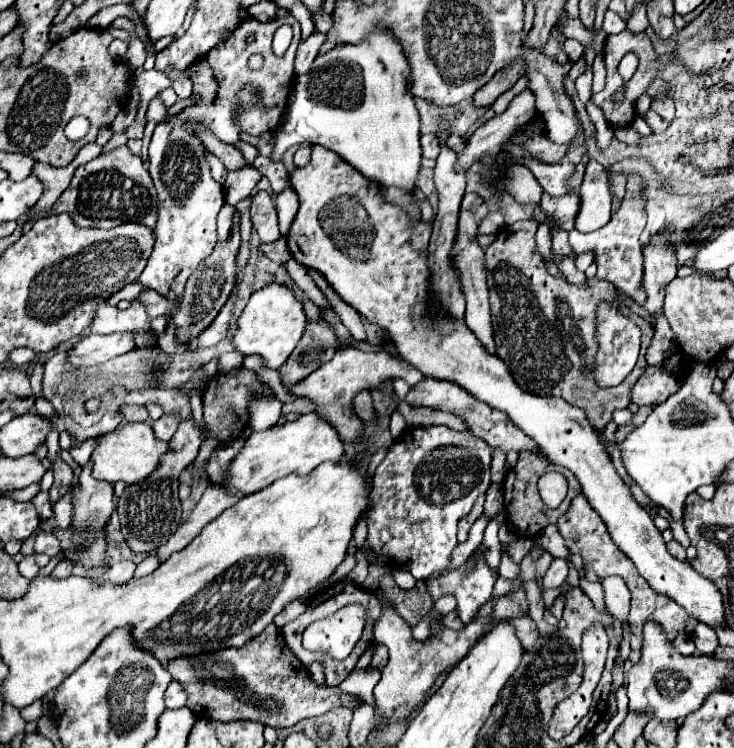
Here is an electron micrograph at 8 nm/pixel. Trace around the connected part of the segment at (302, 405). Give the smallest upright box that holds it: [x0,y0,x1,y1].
[282,399,310,415]

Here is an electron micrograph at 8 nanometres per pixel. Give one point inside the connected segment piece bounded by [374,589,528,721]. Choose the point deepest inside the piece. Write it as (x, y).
(413, 666)

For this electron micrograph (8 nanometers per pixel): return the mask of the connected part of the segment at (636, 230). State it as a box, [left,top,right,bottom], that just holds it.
[570,175,646,305]

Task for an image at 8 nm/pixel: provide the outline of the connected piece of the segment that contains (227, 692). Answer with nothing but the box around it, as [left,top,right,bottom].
[168,623,362,729]

